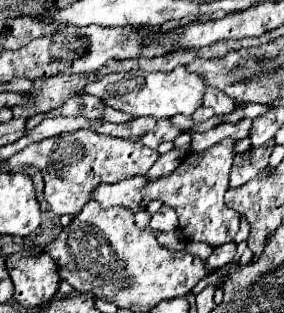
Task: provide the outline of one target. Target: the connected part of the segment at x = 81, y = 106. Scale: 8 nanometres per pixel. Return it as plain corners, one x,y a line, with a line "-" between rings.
92,95
75,96
67,100
67,102
59,106
59,108
51,110
47,116
86,116
91,120
99,120
101,119
101,110
103,110
103,106
105,106
105,103

